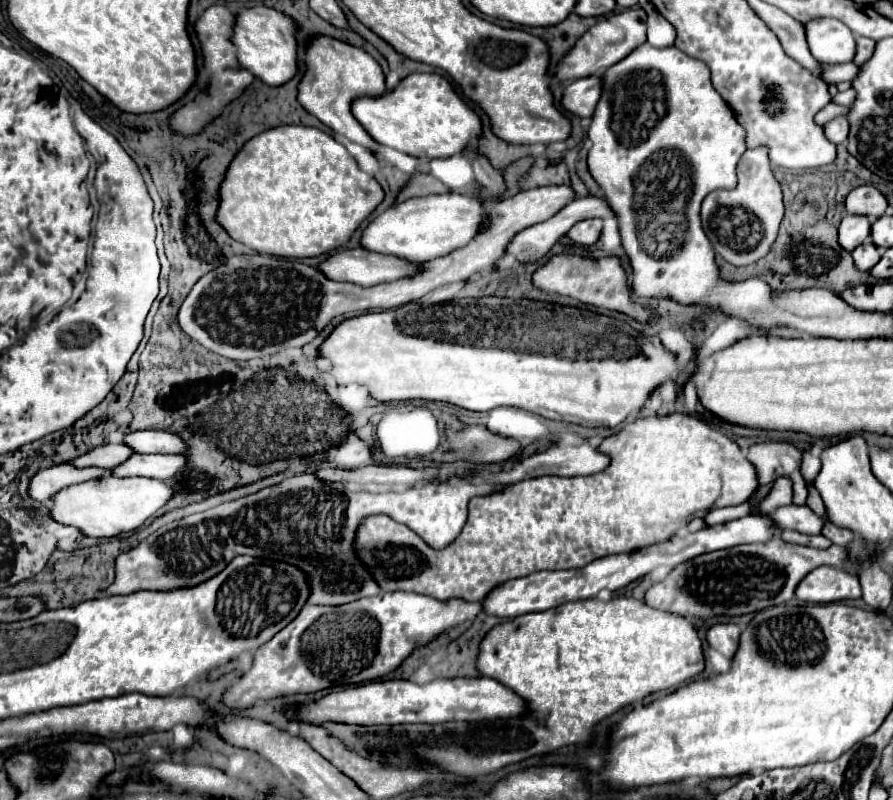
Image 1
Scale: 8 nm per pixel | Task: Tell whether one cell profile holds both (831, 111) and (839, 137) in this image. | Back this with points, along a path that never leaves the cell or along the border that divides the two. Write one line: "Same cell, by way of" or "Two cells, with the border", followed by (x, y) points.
Two cells, with the border (823, 126), (828, 121), (834, 119), (834, 117), (837, 117), (841, 114), (847, 114)

